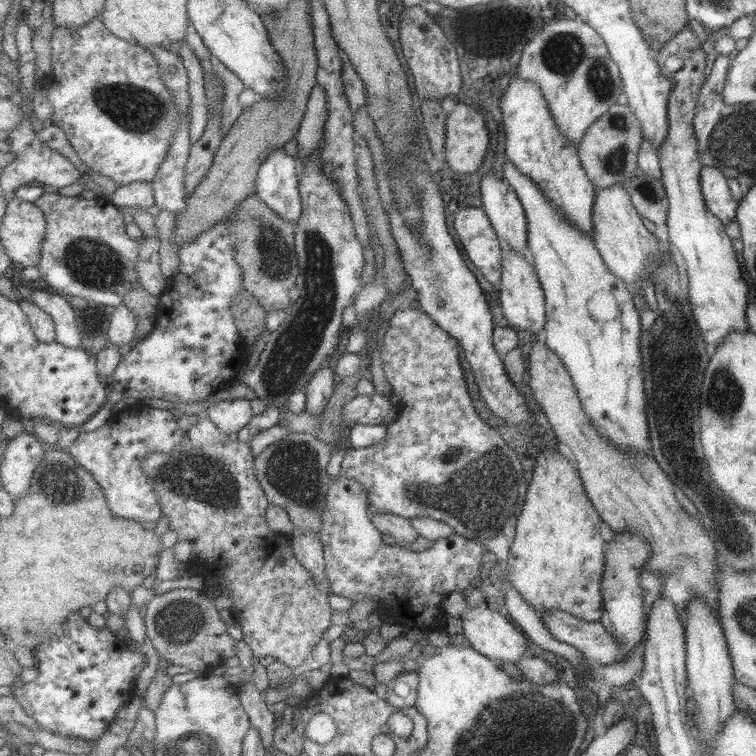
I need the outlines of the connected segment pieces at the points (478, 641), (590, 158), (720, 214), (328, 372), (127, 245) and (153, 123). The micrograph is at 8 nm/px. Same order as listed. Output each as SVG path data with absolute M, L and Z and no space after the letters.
M488 607L471 608L463 617L465 636L471 647L490 657L499 666L504 662L517 664L528 650L524 634L508 622L508 618Z
M613 104L587 129L577 146L577 153L587 177L596 187L606 188L631 177L637 166L640 143L643 141L641 122L628 104Z
M714 165L701 168L701 191L706 206L722 221L722 224L730 225L735 221L738 202L732 197L727 179L727 176Z
M327 362L325 367L315 374L315 377L306 388L308 398L306 409L310 415L314 415L314 417L325 415L338 386L336 373L337 371L334 372L334 368Z
M46 193L36 204L44 210L49 221L48 233L43 248L43 261L39 265L42 277L47 284L57 292L84 296L108 306L122 306L126 295L135 289L135 284L141 282L139 262L143 246L147 238L132 238L128 234L129 217L111 198L88 198L84 195L75 197L64 196L60 193Z
M103 16L98 17L98 19L94 21L90 21L90 23L86 24L86 27L82 27L82 29L76 32L66 29L66 27L62 27L62 29L56 28L52 36L52 48L54 48L52 55L54 64L52 77L54 83L49 89L48 98L55 109L51 117L53 124L62 126L62 128L66 130L72 144L74 144L76 150L80 153L82 160L84 160L92 170L101 175L108 176L111 179L113 178L113 180L117 182L118 188L136 182L153 183L157 179L159 171L163 167L163 164L165 164L166 159L169 158L170 151L173 150L174 139L177 138L177 132L179 132L179 122L181 122L181 118L183 118L183 114L185 114L177 101L176 94L166 86L166 82L164 82L164 78L162 78L162 72L160 72L161 62L155 55L155 52L139 44L124 40L120 36L116 36L108 29Z

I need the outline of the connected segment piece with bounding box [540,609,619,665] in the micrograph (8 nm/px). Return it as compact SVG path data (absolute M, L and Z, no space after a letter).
M548 609L540 618L552 636L575 646L594 664L618 662L618 643L600 621L588 622L560 609Z

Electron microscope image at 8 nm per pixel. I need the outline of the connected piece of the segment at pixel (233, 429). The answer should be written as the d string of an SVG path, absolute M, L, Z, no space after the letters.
M242 398L210 405L207 414L227 434L236 434L244 430L256 416L252 400Z

